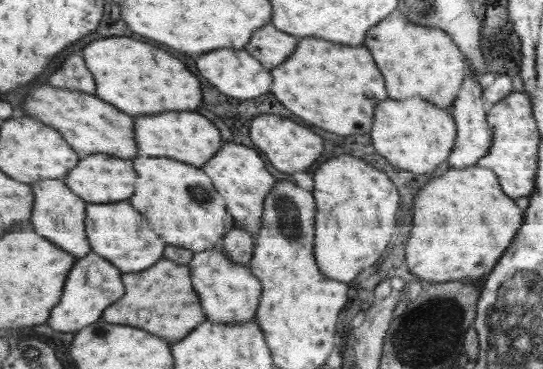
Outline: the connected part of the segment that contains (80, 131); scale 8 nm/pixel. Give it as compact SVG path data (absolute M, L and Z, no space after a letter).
M40 83L40 86L32 88L24 112L30 112L28 115L58 128L66 136L66 140L70 140L70 144L78 148L80 158L95 152L122 156L122 160L136 158L138 146L134 142L134 118L90 94L84 94L79 90L70 92L70 90L54 88L50 84Z

